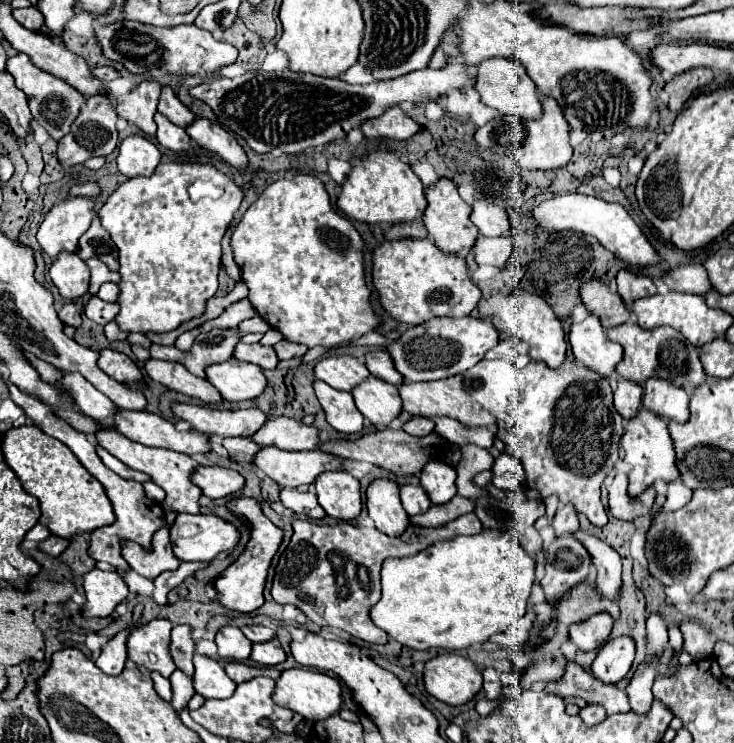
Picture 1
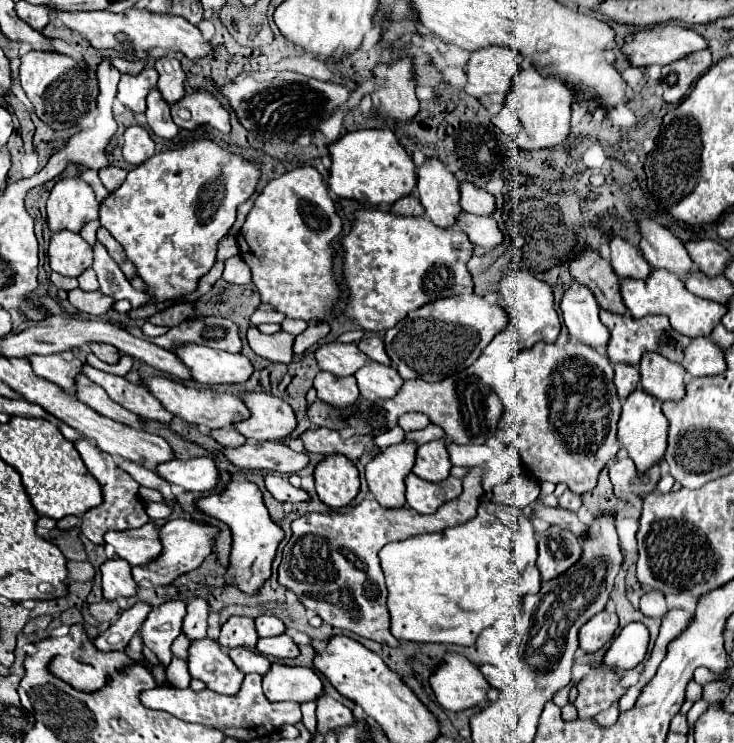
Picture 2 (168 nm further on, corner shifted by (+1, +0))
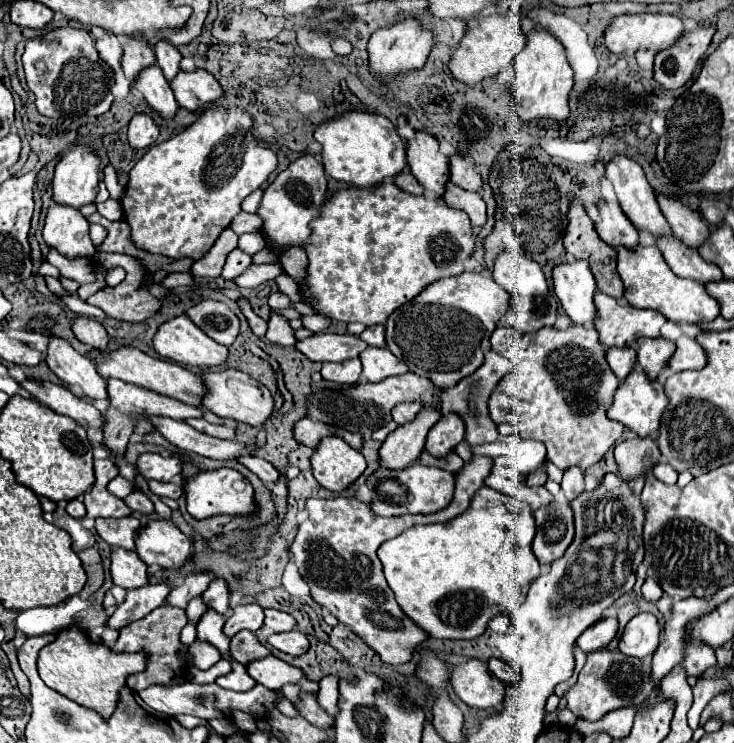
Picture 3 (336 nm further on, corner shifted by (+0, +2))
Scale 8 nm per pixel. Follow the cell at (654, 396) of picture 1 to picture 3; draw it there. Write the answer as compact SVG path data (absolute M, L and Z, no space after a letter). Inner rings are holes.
M664 338L638 340L638 366L646 372L650 380L656 380L658 374L668 368L668 362L674 352L676 346L670 340Z

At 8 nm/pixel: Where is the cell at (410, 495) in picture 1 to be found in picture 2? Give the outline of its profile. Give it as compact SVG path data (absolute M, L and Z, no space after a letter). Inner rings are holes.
M413 472L405 478L405 486L407 486L405 500L419 514L433 514L445 502L455 500L463 490L461 480L455 476L449 476L447 480L435 484L415 476Z

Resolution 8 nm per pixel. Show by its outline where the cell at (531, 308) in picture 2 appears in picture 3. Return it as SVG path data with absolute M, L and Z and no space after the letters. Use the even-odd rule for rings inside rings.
M508 250L496 258L492 278L496 284L500 284L510 294L510 306L502 318L504 324L508 322L508 326L512 326L518 334L530 334L540 328L554 326L558 302L554 294L550 292L546 276L542 268L538 266L538 262L528 258L522 250Z

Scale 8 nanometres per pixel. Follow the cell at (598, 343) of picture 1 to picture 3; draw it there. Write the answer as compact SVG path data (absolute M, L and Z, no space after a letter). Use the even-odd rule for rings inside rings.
M576 260L556 266L552 270L552 280L554 294L558 296L570 320L580 326L594 326L598 312L594 306L596 282L588 268L588 262Z

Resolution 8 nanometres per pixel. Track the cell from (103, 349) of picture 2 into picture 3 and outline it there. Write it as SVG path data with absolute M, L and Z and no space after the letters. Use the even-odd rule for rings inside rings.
M78 318L78 320L74 322L72 330L74 330L74 336L76 336L80 342L92 346L94 350L106 350L106 346L108 346L108 334L106 334L106 330L100 326L100 322L90 320L90 318Z

